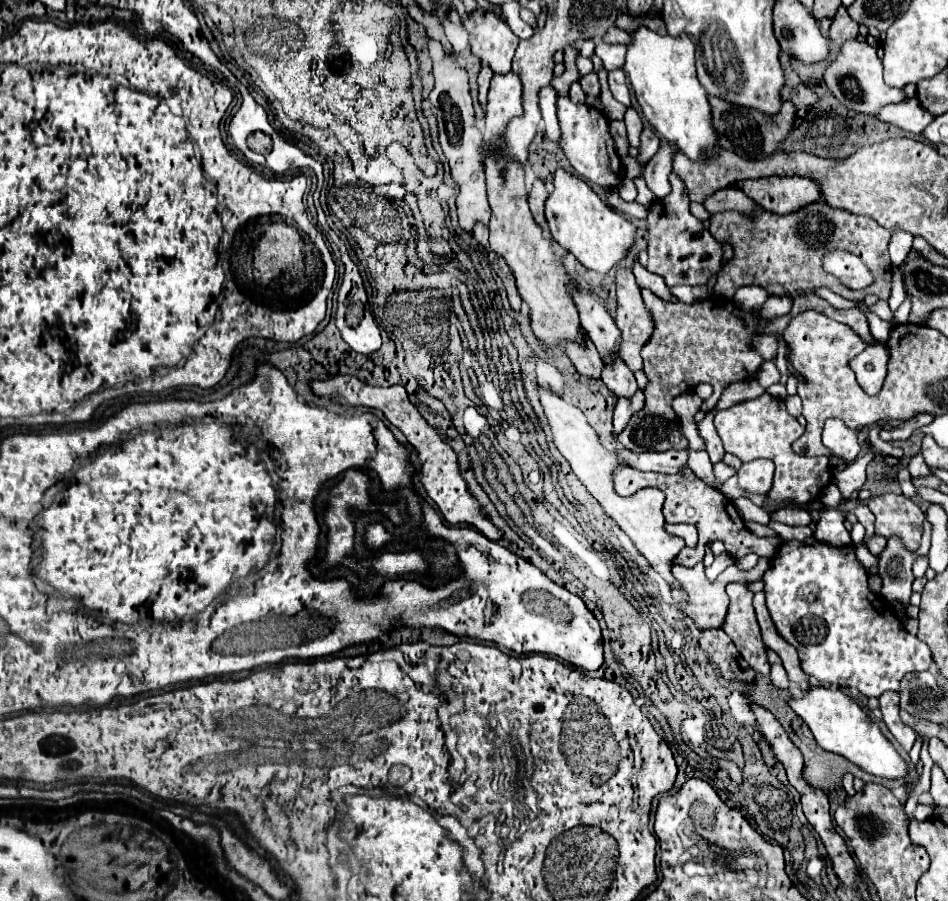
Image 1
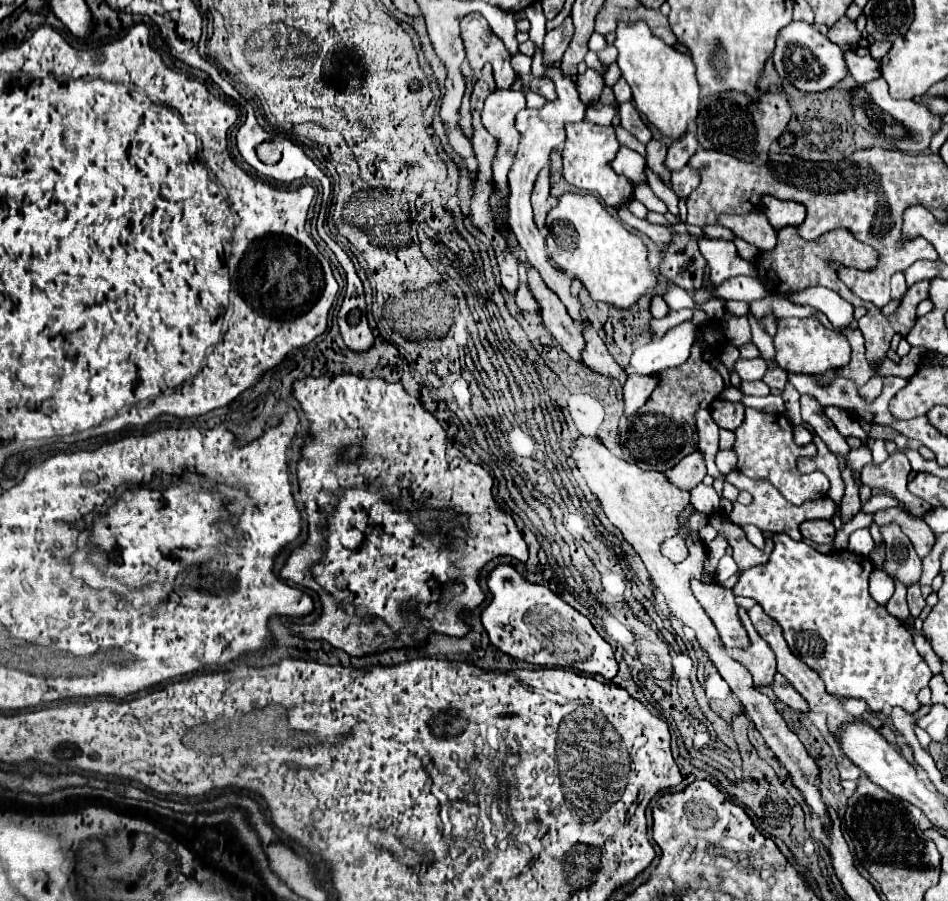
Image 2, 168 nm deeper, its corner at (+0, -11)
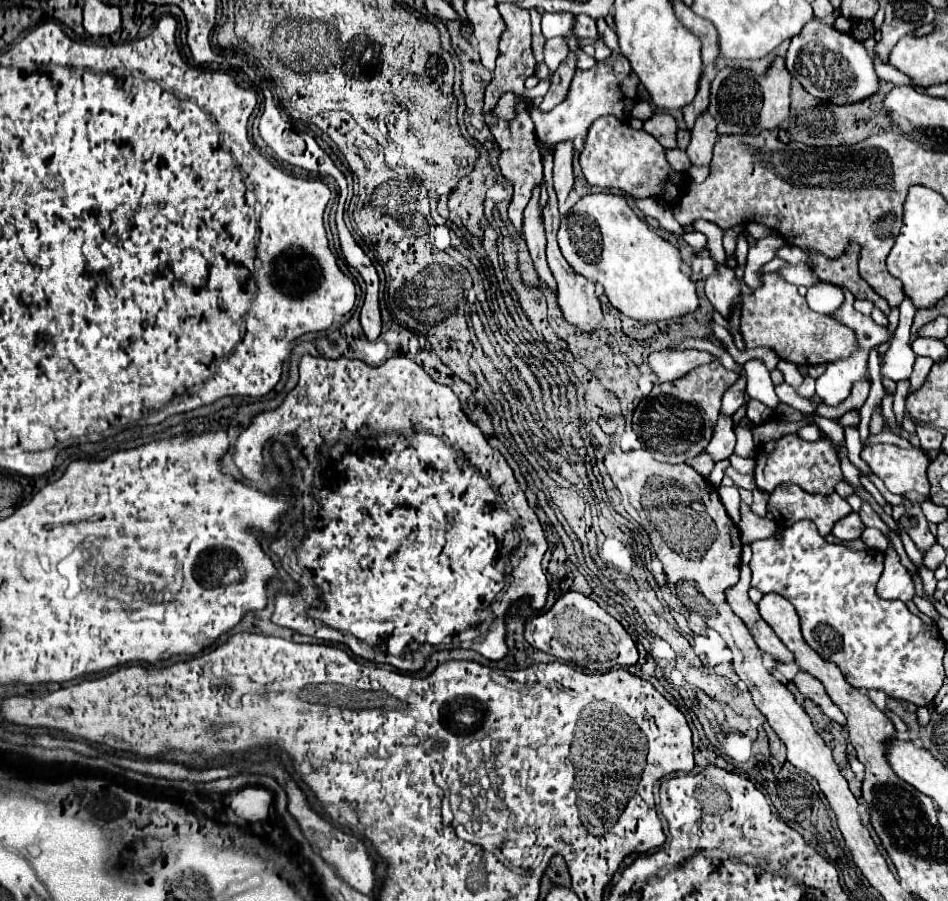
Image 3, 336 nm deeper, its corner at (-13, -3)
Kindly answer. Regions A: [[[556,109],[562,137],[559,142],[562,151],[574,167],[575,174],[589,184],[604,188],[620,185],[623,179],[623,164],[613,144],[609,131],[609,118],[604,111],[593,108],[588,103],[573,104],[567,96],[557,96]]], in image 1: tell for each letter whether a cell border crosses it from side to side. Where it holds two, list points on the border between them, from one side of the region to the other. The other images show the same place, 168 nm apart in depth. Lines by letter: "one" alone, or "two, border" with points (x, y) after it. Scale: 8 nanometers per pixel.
A: one

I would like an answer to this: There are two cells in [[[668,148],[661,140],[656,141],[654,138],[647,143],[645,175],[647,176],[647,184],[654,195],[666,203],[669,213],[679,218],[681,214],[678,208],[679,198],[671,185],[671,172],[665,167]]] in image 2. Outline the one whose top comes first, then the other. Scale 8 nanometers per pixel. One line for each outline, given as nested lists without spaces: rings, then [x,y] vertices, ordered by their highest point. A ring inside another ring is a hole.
[[[652,138],[646,145],[647,154],[645,155],[645,159],[647,168],[660,178],[660,182],[672,188],[671,172],[665,167],[668,148],[661,140],[656,141],[656,139]]]
[[[649,168],[645,170],[645,175],[647,176],[647,184],[652,189],[654,195],[666,203],[669,213],[679,218],[681,214],[678,208],[679,198],[674,193],[673,188],[669,188],[666,184],[660,182],[660,178]]]

